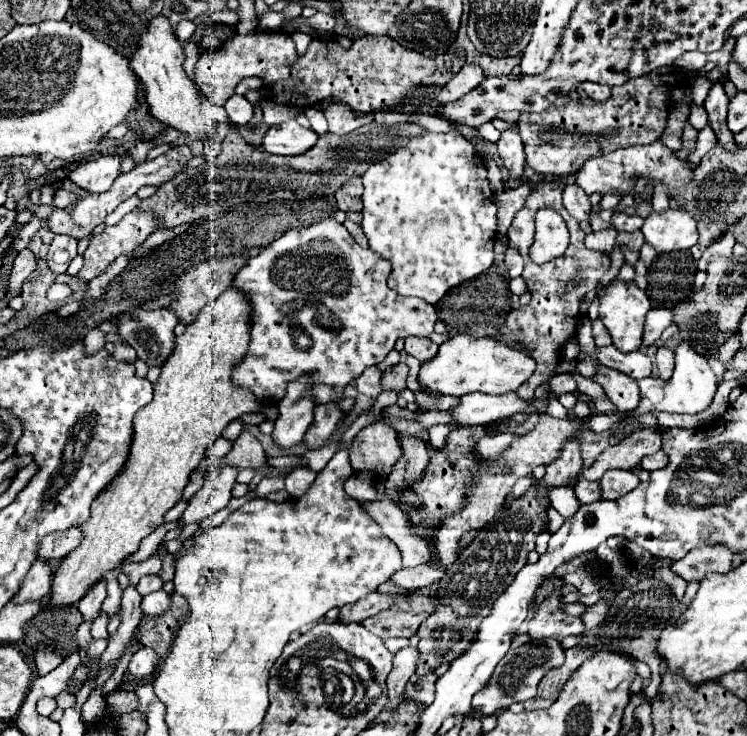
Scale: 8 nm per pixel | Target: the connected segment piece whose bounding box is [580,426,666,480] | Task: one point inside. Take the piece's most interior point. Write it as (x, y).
(633, 448)

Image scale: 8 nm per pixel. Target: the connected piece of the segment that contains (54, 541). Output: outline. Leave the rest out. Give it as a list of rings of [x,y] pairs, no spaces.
[[[68,528],[64,532],[48,534],[40,542],[38,558],[42,558],[42,560],[60,560],[68,554],[68,550],[74,550],[78,544],[80,544],[80,530],[78,528]]]

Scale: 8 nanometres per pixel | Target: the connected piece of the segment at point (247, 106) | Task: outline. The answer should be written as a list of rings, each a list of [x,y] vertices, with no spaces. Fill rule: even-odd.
[[[236,94],[232,96],[228,102],[226,102],[226,112],[230,116],[230,122],[232,124],[238,124],[238,122],[248,122],[252,118],[252,112],[254,107],[246,100],[244,96]]]

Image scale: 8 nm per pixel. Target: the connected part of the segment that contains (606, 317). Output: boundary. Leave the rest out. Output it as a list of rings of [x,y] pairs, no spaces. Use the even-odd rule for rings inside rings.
[[[616,276],[606,288],[604,292],[598,296],[600,300],[600,320],[604,322],[604,326],[608,328],[614,346],[620,348],[622,352],[632,352],[632,350],[640,350],[642,346],[642,330],[644,330],[644,318],[648,314],[648,310],[652,308],[648,296],[644,290],[640,290],[636,286],[634,280],[624,282],[620,280],[620,276]]]

